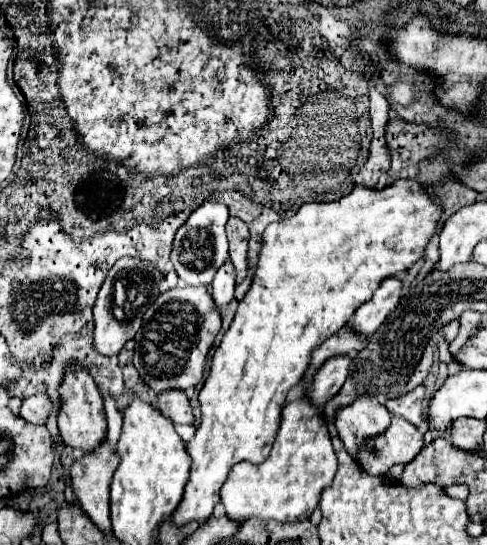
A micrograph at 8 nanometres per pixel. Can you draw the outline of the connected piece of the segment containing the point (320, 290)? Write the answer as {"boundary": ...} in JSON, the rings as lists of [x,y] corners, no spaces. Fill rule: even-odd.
{"boundary":[[[397,179],[383,189],[357,185],[339,201],[305,203],[293,217],[271,223],[265,229],[253,285],[241,301],[229,331],[223,335],[223,341],[213,355],[209,377],[199,393],[201,425],[197,427],[195,437],[187,443],[187,453],[191,455],[193,465],[183,501],[171,517],[173,523],[185,525],[193,519],[205,521],[219,503],[219,489],[231,467],[241,461],[261,463],[269,455],[287,393],[303,379],[311,351],[335,335],[353,317],[353,313],[355,317],[349,325],[359,335],[371,337],[373,331],[377,331],[401,299],[403,285],[393,275],[407,271],[423,257],[427,243],[437,235],[439,219],[441,201],[437,197],[429,195],[425,187],[413,179]]]}

